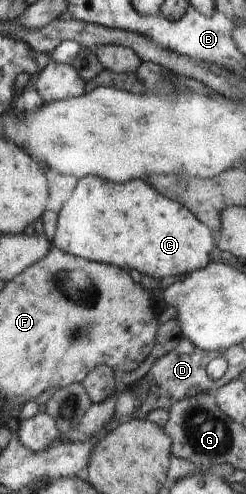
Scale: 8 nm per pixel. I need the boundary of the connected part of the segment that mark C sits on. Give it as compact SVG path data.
M87 175L78 181L76 190L58 213L56 236L51 246L80 259L116 264L120 268L130 270L134 268L141 275L165 278L190 274L208 266L210 250L214 250L214 240L208 228L206 224L199 222L186 206L182 206L178 201L168 200L143 179L120 184L109 182L100 176Z

